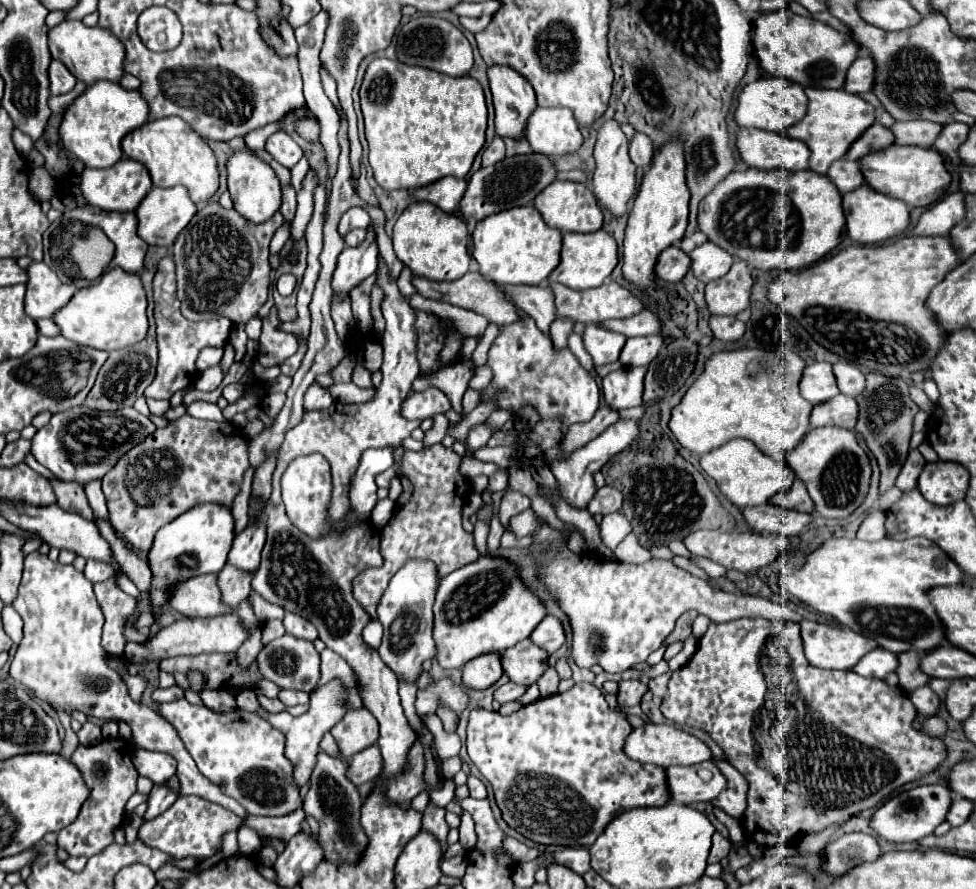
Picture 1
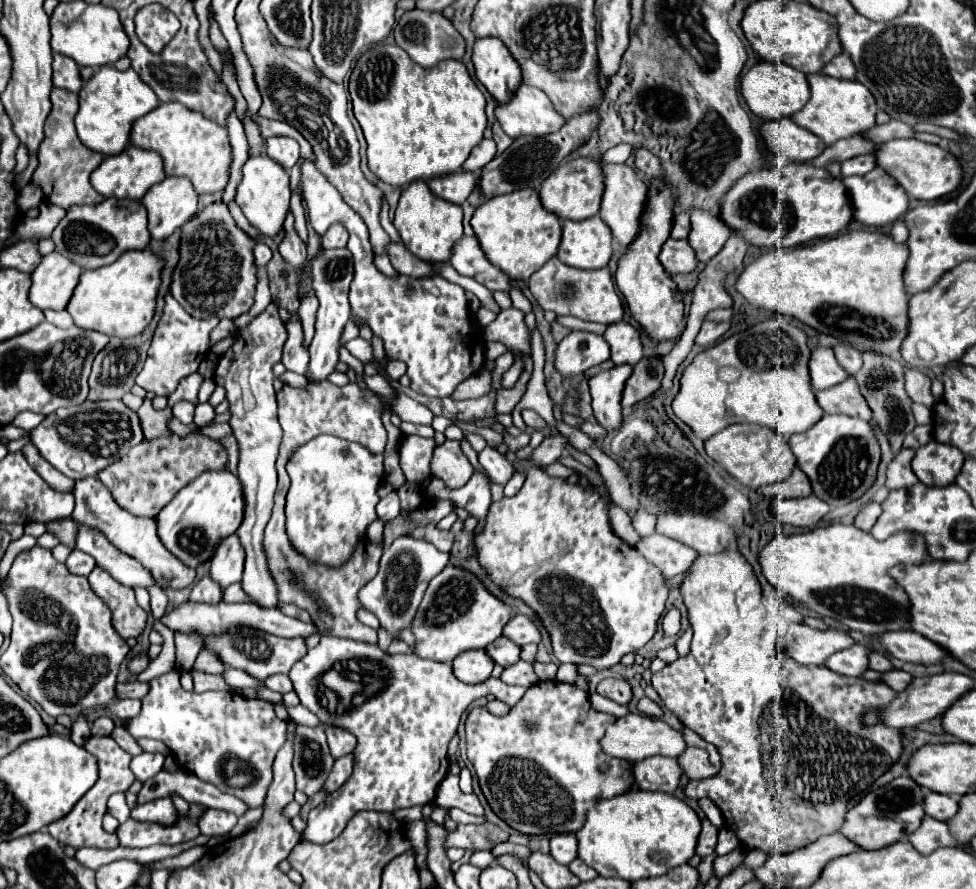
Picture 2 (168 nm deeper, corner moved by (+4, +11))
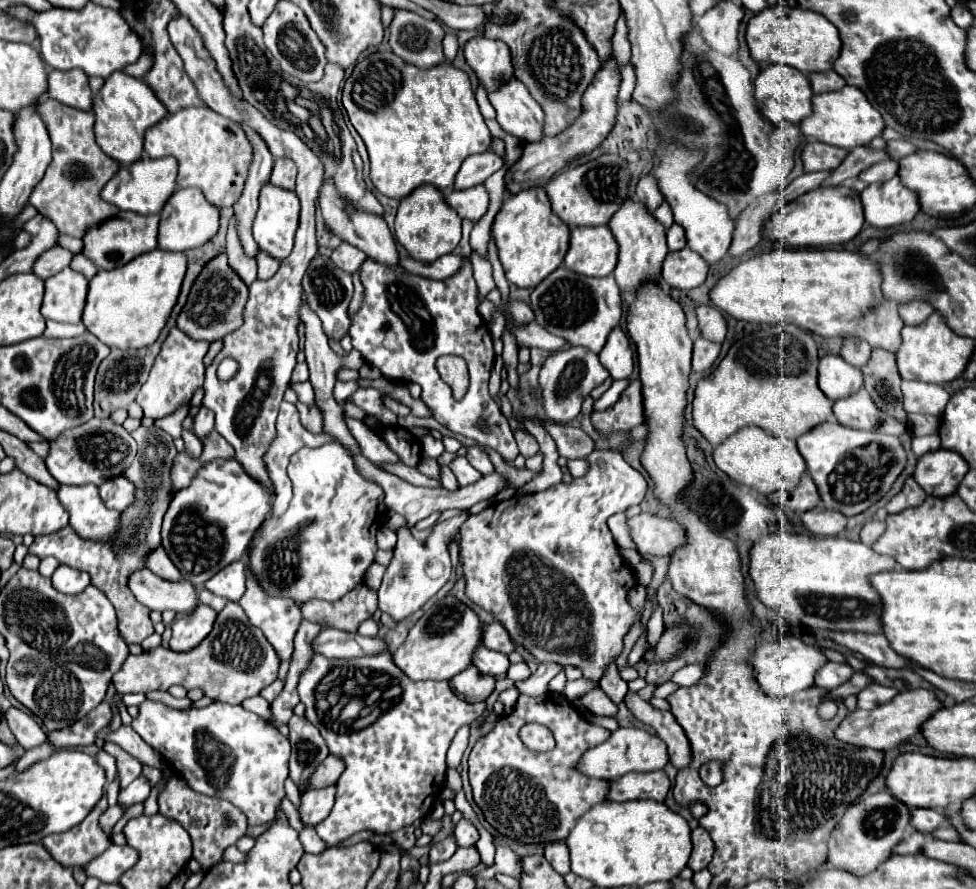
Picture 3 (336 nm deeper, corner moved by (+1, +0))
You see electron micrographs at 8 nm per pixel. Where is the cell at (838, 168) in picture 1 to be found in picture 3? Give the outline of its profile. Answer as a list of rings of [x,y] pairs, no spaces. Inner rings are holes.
[[[884,159],[884,161],[878,161],[878,163],[874,163],[872,167],[868,167],[868,169],[864,169],[860,175],[858,175],[858,179],[860,181],[864,181],[866,185],[870,185],[870,183],[878,183],[878,181],[888,181],[888,179],[892,179],[894,175],[898,173],[898,161],[894,161],[894,159]]]

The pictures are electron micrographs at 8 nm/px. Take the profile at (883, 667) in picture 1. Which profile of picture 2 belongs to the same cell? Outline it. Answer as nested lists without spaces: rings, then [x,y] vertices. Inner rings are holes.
[[[853,644],[853,648],[845,648],[841,652],[835,652],[825,664],[833,672],[845,674],[845,676],[861,676],[863,672],[869,670],[869,654],[871,648]]]

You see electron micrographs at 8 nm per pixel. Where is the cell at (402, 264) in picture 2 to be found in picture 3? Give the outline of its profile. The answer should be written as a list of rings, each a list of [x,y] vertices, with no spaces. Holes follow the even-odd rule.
[[[324,177],[320,193],[318,193],[318,205],[322,209],[324,215],[324,223],[330,227],[330,231],[340,237],[342,241],[358,247],[360,251],[364,251],[368,257],[380,261],[380,263],[388,263],[388,265],[396,265],[396,245],[394,245],[394,237],[384,221],[382,215],[374,215],[374,213],[366,213],[366,211],[358,211],[352,205],[344,203],[340,207],[340,201],[344,201],[342,197],[338,197],[338,191],[332,183],[330,177]]]

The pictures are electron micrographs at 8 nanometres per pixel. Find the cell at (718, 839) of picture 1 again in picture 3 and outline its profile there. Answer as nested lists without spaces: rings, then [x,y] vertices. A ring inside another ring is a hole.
[[[702,827],[692,831],[692,855],[688,861],[688,867],[696,873],[706,869],[706,865],[712,861],[714,855],[714,847],[712,847],[712,839],[708,835],[708,831],[704,831]]]

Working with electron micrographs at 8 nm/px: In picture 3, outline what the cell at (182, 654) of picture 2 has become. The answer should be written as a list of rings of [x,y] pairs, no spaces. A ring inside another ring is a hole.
[[[200,605],[190,615],[172,623],[170,647],[174,651],[188,651],[196,647],[212,631],[214,621],[216,621],[216,611],[208,605]]]

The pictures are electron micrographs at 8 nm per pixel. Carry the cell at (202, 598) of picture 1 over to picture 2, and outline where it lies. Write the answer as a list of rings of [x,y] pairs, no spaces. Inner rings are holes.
[[[97,476],[77,480],[73,496],[75,496],[75,510],[73,510],[71,518],[81,520],[81,522],[105,532],[105,536],[109,538],[109,542],[113,546],[117,546],[127,556],[133,556],[137,562],[141,562],[149,570],[149,574],[153,576],[153,580],[157,582],[159,588],[163,588],[163,590],[183,590],[183,588],[187,588],[195,582],[195,574],[197,574],[195,568],[185,566],[167,548],[163,548],[163,544],[157,536],[155,520],[137,518],[137,516],[125,512],[123,508],[119,508],[115,504],[113,496],[109,494],[109,490],[103,486],[103,482]]]

